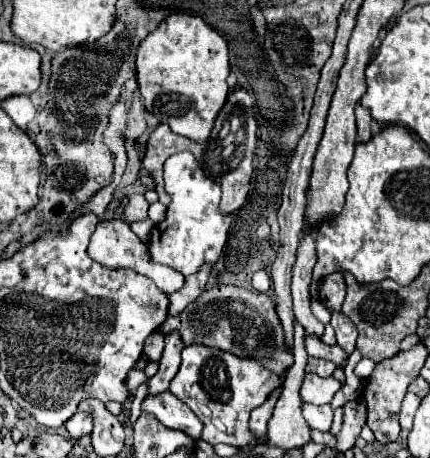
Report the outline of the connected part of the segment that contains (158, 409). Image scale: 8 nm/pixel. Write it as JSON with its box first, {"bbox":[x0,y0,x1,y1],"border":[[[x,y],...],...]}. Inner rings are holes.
{"bbox":[141,390,203,440],"border":[[[169,390],[161,392],[157,396],[145,398],[141,408],[151,412],[151,414],[155,414],[159,418],[159,422],[165,424],[167,428],[183,430],[193,440],[201,438],[203,426],[199,422],[199,418],[181,400],[177,400]]]}

